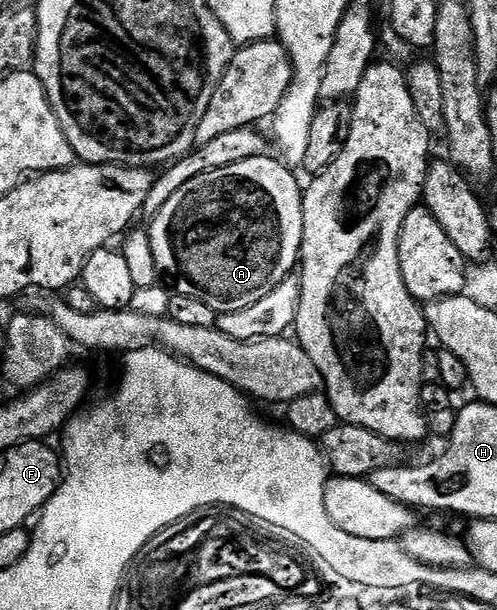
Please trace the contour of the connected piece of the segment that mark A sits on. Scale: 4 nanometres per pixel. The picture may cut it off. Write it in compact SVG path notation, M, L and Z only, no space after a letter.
M268 154L259 157L251 157L247 161L239 161L235 165L227 165L227 169L215 169L211 173L203 173L199 177L191 177L179 193L171 196L171 201L159 209L157 215L152 216L151 225L148 224L149 240L153 249L153 256L158 263L160 270L173 271L178 267L185 280L181 283L180 290L185 293L192 292L192 287L198 287L202 296L208 297L214 304L220 305L225 311L238 311L247 309L247 305L255 305L255 301L263 301L271 289L275 289L285 279L294 274L301 257L301 242L303 241L303 187L297 184L297 179L292 170L280 158L269 159Z

